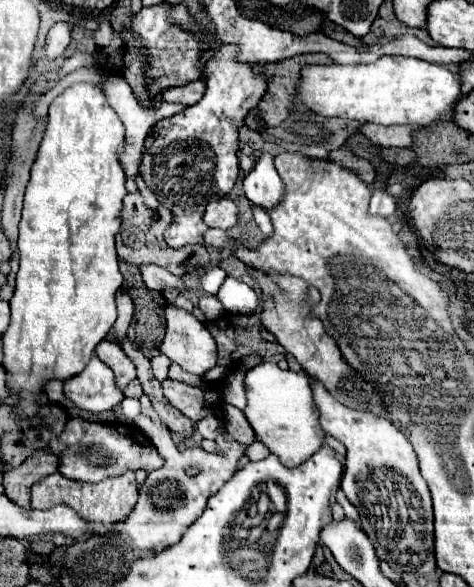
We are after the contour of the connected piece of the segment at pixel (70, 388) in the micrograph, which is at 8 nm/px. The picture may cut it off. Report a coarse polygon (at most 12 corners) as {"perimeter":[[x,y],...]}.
{"perimeter":[[96,356],[64,394],[90,412],[124,398],[114,372]]}

